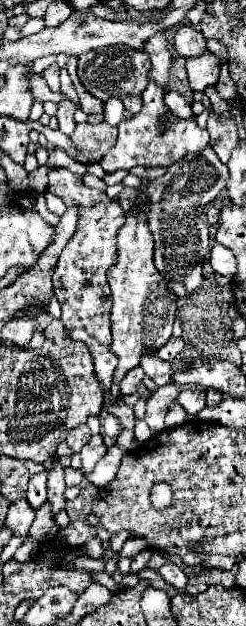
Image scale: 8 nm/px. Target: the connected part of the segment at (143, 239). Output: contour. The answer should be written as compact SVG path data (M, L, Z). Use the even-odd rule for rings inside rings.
M141 195L141 211L131 211L127 215L125 225L119 231L119 243L117 243L117 263L109 271L109 285L111 285L111 295L113 295L113 307L111 307L111 329L113 329L113 341L111 341L111 351L117 355L119 365L113 373L113 387L109 389L109 403L117 403L121 399L121 389L119 381L125 377L127 371L139 365L145 371L147 377L151 377L157 385L167 385L173 375L173 367L169 361L159 359L157 349L165 345L171 339L173 331L173 321L175 321L175 311L177 311L177 295L169 287L161 275L157 275L157 267L153 263L153 239L149 235L147 227L147 207L149 203L145 201L145 195Z

